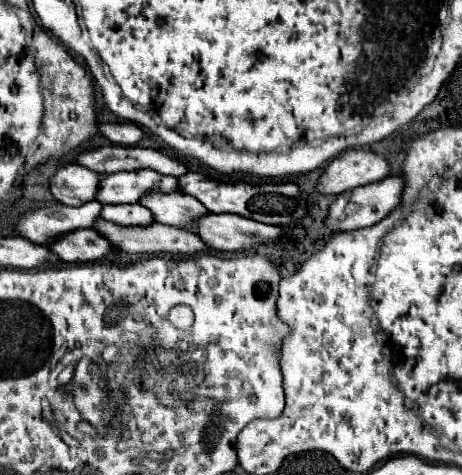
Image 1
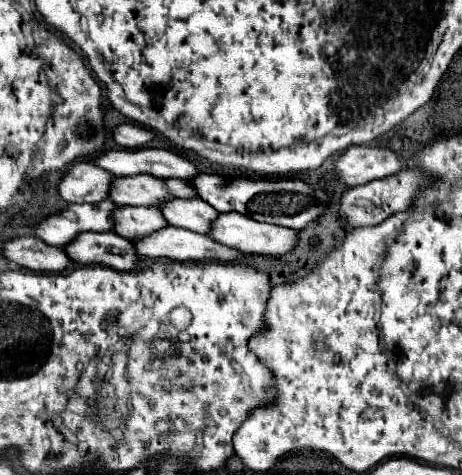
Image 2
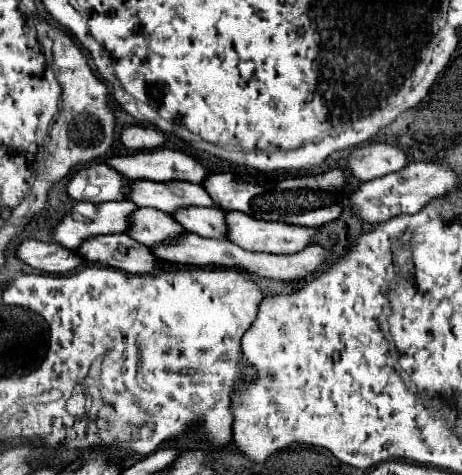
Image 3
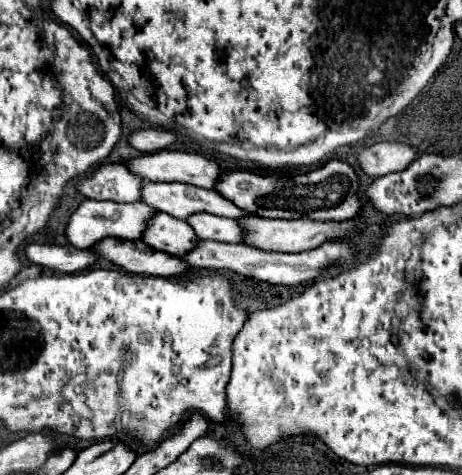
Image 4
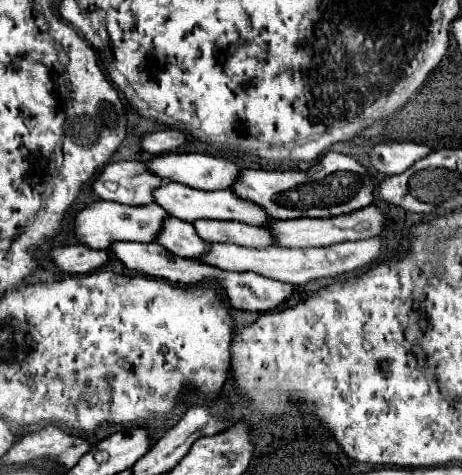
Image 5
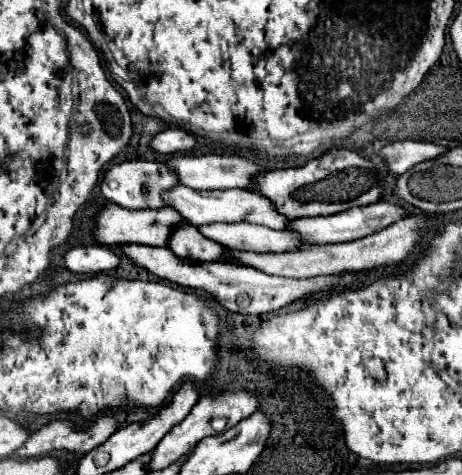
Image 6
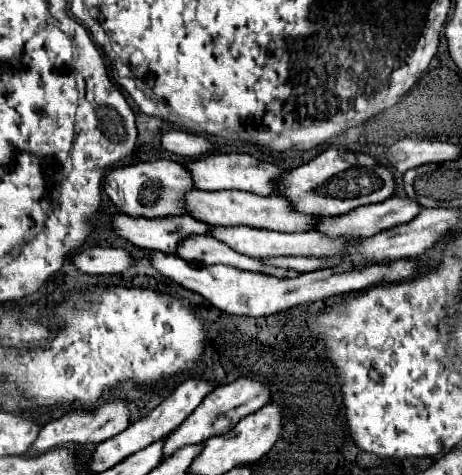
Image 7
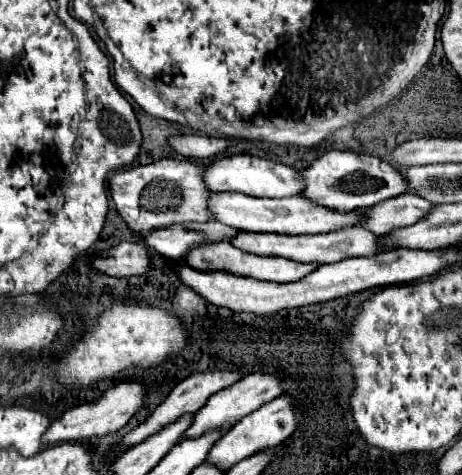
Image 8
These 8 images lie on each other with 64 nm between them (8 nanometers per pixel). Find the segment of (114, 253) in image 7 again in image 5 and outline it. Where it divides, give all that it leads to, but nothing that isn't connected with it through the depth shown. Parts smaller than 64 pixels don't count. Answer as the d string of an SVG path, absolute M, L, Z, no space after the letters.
M88 246L54 248L50 258L68 274L88 274L110 262L110 254L106 250L94 250Z

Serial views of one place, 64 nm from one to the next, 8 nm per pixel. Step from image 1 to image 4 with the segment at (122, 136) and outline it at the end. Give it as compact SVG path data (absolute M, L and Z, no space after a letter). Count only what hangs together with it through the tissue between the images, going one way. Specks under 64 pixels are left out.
M138 130L130 136L130 146L134 146L144 154L152 154L168 148L176 140L178 136L170 130Z

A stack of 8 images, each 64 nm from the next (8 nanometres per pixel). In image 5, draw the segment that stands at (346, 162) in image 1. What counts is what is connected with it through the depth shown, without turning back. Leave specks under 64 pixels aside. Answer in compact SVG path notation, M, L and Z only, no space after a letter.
M386 142L386 144L378 144L372 148L370 160L372 160L372 168L388 176L394 176L394 174L406 172L414 162L426 158L430 152L432 148L426 144Z

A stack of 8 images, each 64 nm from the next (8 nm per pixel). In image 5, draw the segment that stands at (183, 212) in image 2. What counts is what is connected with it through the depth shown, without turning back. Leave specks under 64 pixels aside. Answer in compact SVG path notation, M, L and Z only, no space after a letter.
M198 220L194 224L198 236L208 242L230 242L246 248L274 248L278 246L276 236L262 226L250 226L244 222L220 222L220 220Z

